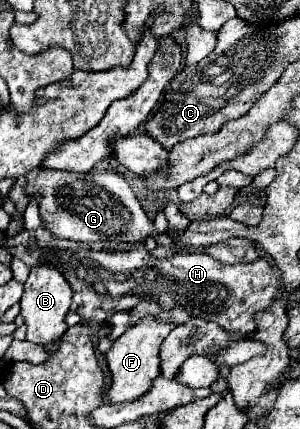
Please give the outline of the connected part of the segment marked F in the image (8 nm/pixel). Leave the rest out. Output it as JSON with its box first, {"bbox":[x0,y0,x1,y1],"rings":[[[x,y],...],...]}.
{"bbox":[107,316,175,402],"rings":[[[143,316],[125,334],[115,340],[111,350],[107,352],[107,366],[113,376],[113,384],[107,392],[109,402],[125,402],[135,400],[151,388],[151,380],[159,376],[159,346],[163,344],[165,336],[175,328],[173,322],[159,322],[157,316]]]}

